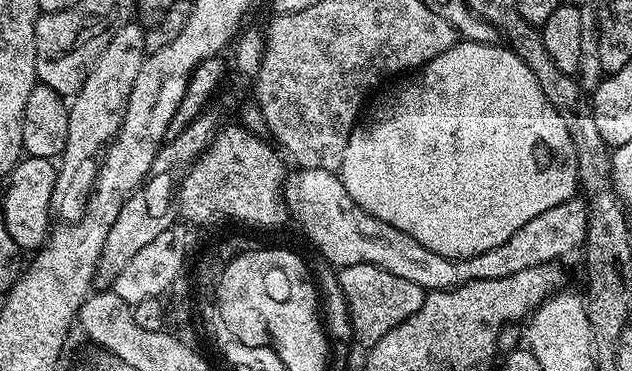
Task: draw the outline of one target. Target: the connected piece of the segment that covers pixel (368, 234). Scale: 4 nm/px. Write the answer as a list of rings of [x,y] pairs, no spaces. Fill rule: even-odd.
[[[295,168],[284,186],[284,196],[293,220],[294,217],[298,220],[307,239],[318,248],[319,255],[328,264],[341,267],[368,263],[384,271],[392,271],[392,275],[400,275],[400,279],[408,279],[408,283],[416,283],[416,287],[427,291],[455,289],[476,279],[504,279],[504,275],[516,275],[516,271],[524,271],[528,267],[557,262],[557,257],[572,252],[585,242],[590,222],[585,200],[565,201],[560,203],[560,207],[544,211],[544,215],[536,215],[536,219],[524,223],[508,243],[500,243],[500,247],[484,251],[484,255],[448,259],[444,255],[436,255],[436,251],[428,251],[428,247],[416,243],[412,235],[368,215],[368,211],[348,195],[337,172]]]

